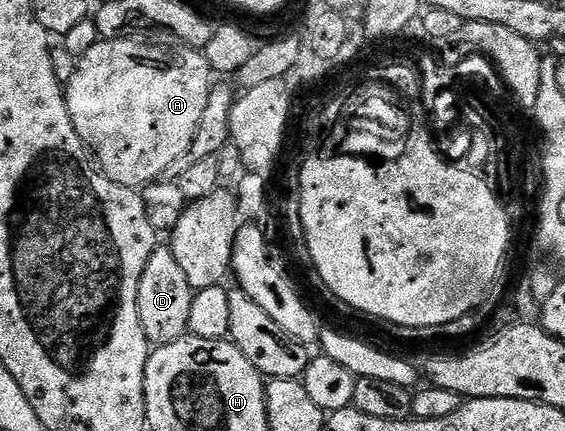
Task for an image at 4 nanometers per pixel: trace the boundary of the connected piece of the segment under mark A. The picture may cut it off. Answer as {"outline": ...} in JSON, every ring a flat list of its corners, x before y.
{"outline":[[111,38,109,40,99,40,94,46,88,48,81,57,77,59,74,74,65,83,66,107,72,116,72,124,80,136,82,143,96,159,97,165,103,174,106,174,116,184,129,186,131,188,141,188,150,182,159,181,165,175,166,170,176,160,180,160,192,148,192,140,200,128,200,116,204,112,204,107,208,105,208,96,212,85,212,71,205,53,201,49,191,48,181,44,170,46,153,46,150,40,135,40,133,38]]}

